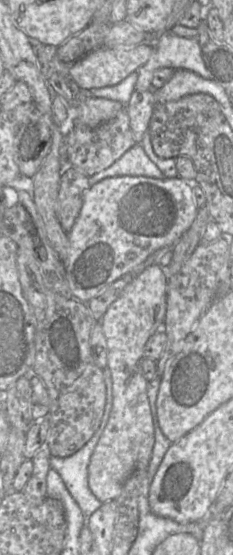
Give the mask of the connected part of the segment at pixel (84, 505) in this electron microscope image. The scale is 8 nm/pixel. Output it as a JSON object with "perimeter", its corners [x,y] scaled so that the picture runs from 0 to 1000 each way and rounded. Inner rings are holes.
{"perimeter":[[[433,764],[399,787],[326,816],[292,823],[215,818],[215,838],[262,858],[283,879],[356,926],[378,933],[438,910],[378,874],[378,841],[403,809],[455,768]]]}

